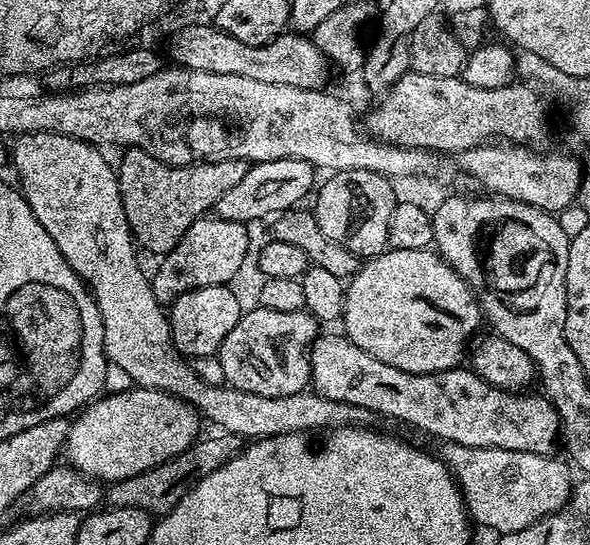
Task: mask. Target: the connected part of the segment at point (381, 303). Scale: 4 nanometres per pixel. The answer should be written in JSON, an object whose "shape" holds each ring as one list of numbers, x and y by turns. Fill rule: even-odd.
{"shape":[[387,249,374,258,365,259,344,289,346,299,340,326,345,337,356,344,356,348,364,348,368,356,376,356,376,360,392,364,392,368,400,368,400,372,431,374,461,367,468,354,468,343,479,333,478,325,484,322,482,307,470,285,433,249]]}

